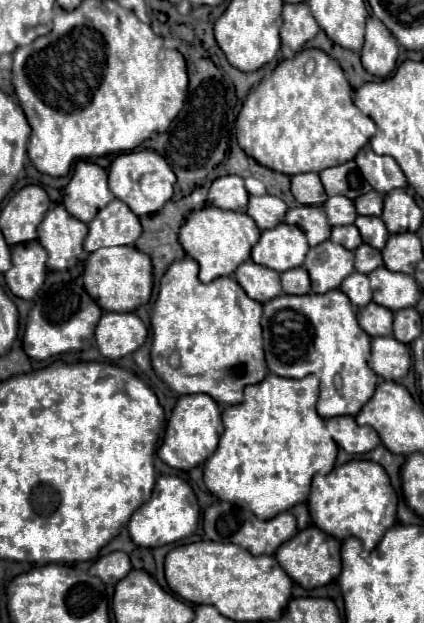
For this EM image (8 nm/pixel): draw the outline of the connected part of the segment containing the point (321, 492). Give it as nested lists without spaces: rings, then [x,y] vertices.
[[[364,459],[348,461],[328,475],[316,475],[312,481],[312,491],[308,499],[312,523],[324,533],[332,533],[336,539],[356,537],[362,541],[364,549],[376,549],[380,537],[396,523],[396,493],[390,485],[386,471],[374,463]]]

